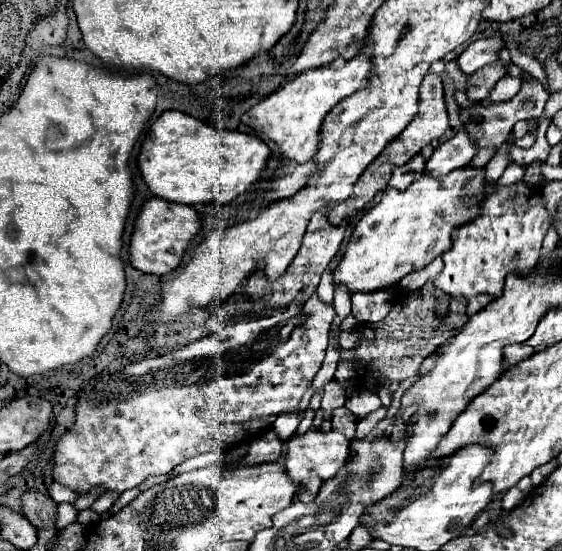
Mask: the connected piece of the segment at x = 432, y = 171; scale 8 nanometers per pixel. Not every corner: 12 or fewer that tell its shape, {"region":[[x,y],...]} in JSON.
{"region":[[468,132],[440,144],[426,174],[446,176],[476,154]]}

